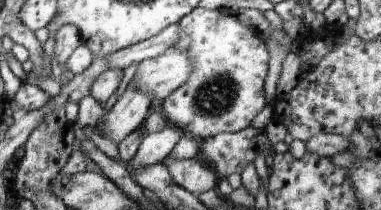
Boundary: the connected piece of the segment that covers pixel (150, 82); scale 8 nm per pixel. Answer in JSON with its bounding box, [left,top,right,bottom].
[129,50,191,100]

